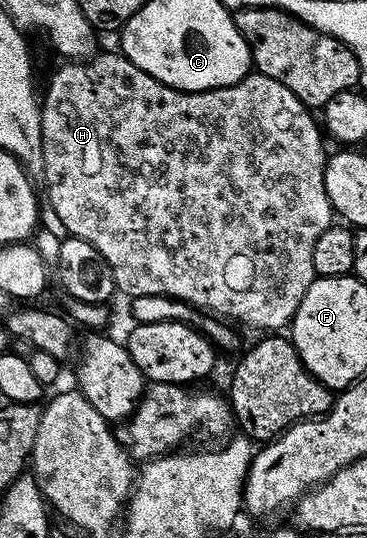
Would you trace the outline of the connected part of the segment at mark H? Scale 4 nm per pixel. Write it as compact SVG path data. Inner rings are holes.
M106 51L85 61L66 61L61 65L63 67L51 77L46 87L46 96L43 94L40 99L44 153L41 178L46 179L49 210L60 217L67 236L88 241L110 266L115 288L130 299L163 295L166 299L188 303L191 308L210 311L206 313L219 320L243 323L254 331L262 331L258 333L278 333L289 328L304 293L308 293L308 285L312 285L316 277L312 249L316 249L320 233L324 233L335 218L324 189L328 151L322 148L324 135L319 120L310 116L313 115L311 108L305 107L295 95L284 89L280 81L272 81L272 77L257 73L245 75L236 85L193 92L179 91L177 87L162 83L144 73L144 69L132 65L132 61L121 53L113 55Z

